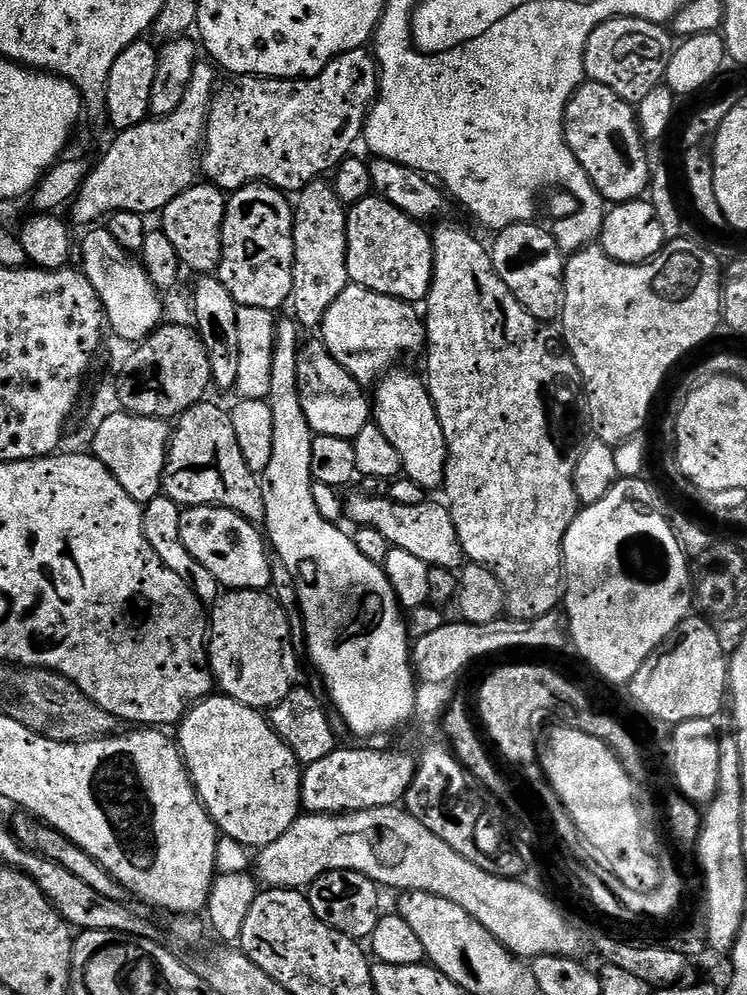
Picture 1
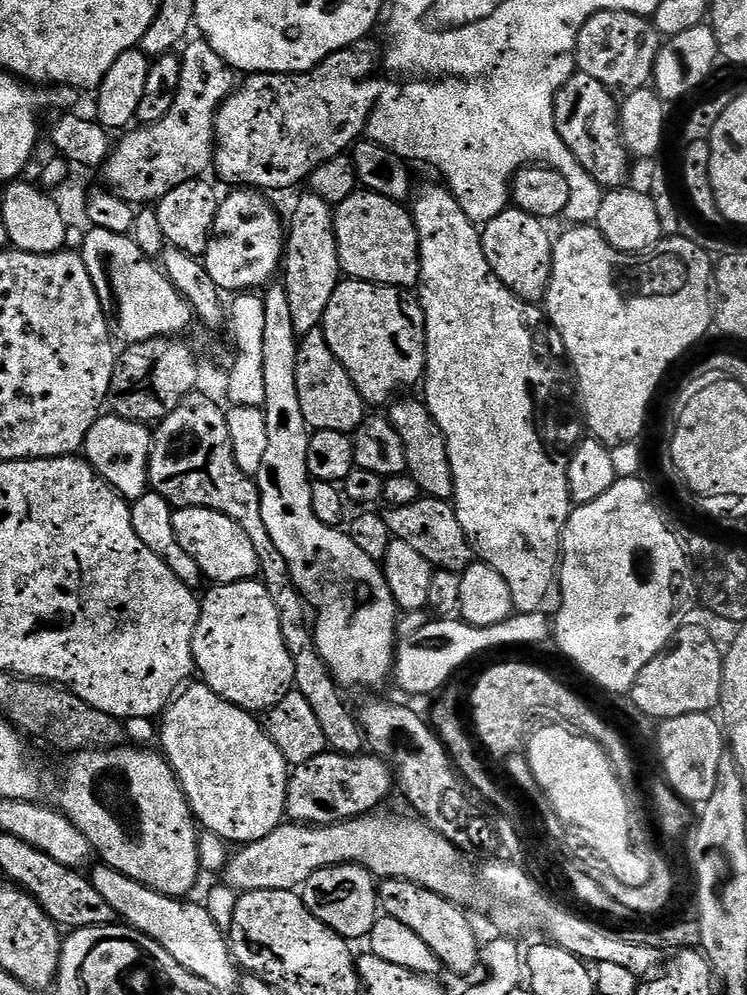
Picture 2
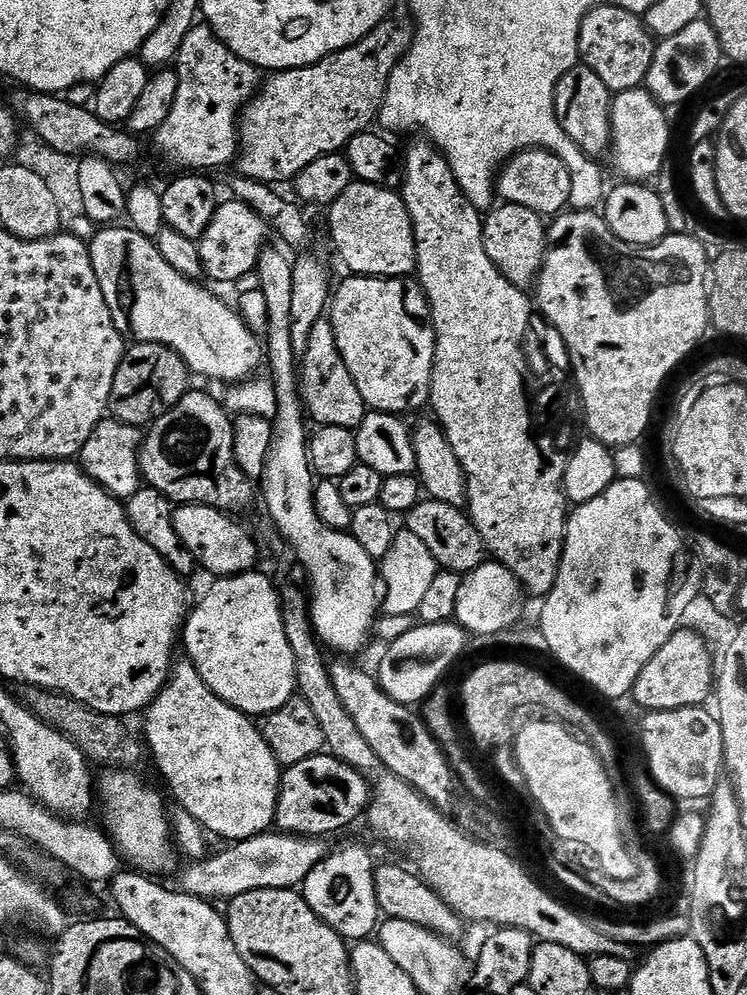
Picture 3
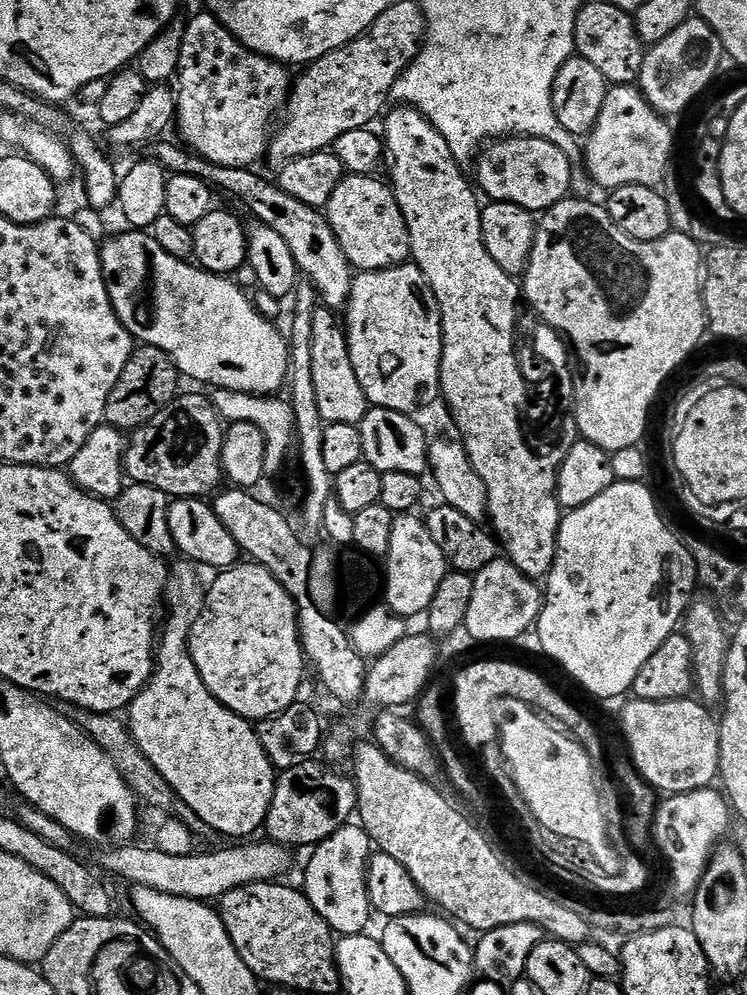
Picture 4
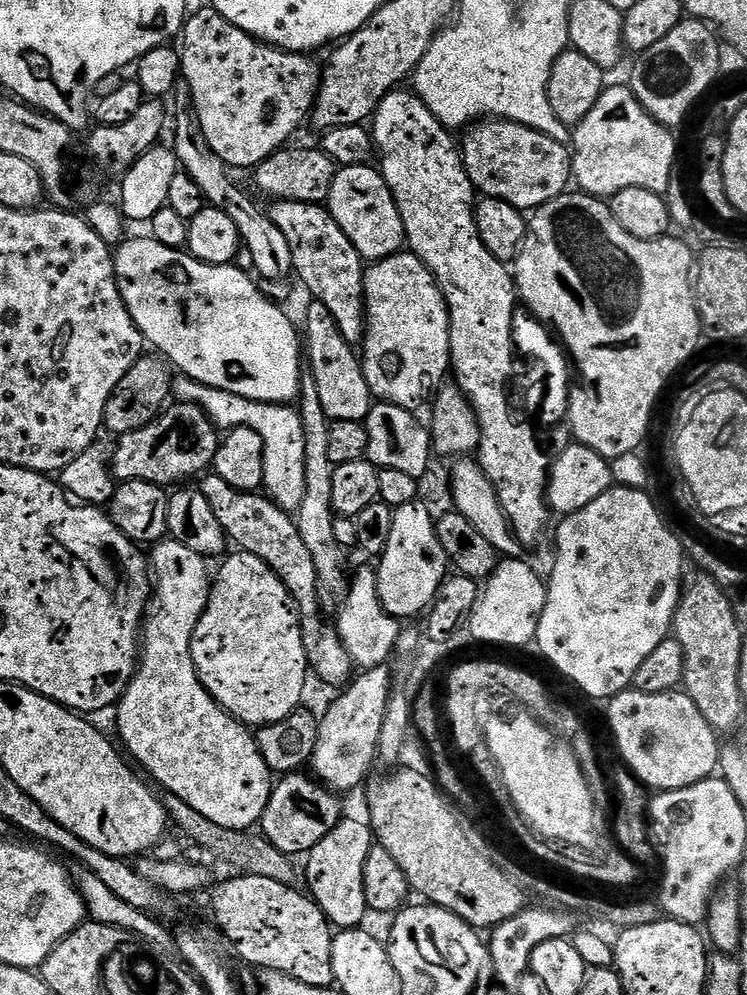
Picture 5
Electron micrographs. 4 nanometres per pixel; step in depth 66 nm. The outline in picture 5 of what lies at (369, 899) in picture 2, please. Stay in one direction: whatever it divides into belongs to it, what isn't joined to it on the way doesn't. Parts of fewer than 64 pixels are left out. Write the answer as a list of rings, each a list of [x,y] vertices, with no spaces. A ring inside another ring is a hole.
[[[341,819],[340,824],[334,826],[334,830],[330,830],[330,834],[326,834],[326,838],[322,838],[322,842],[318,842],[318,846],[314,846],[306,856],[307,891],[323,910],[329,924],[340,930],[361,927],[365,923],[364,915],[369,915],[370,912],[366,902],[364,871],[374,837],[371,827],[363,819],[360,820]]]

